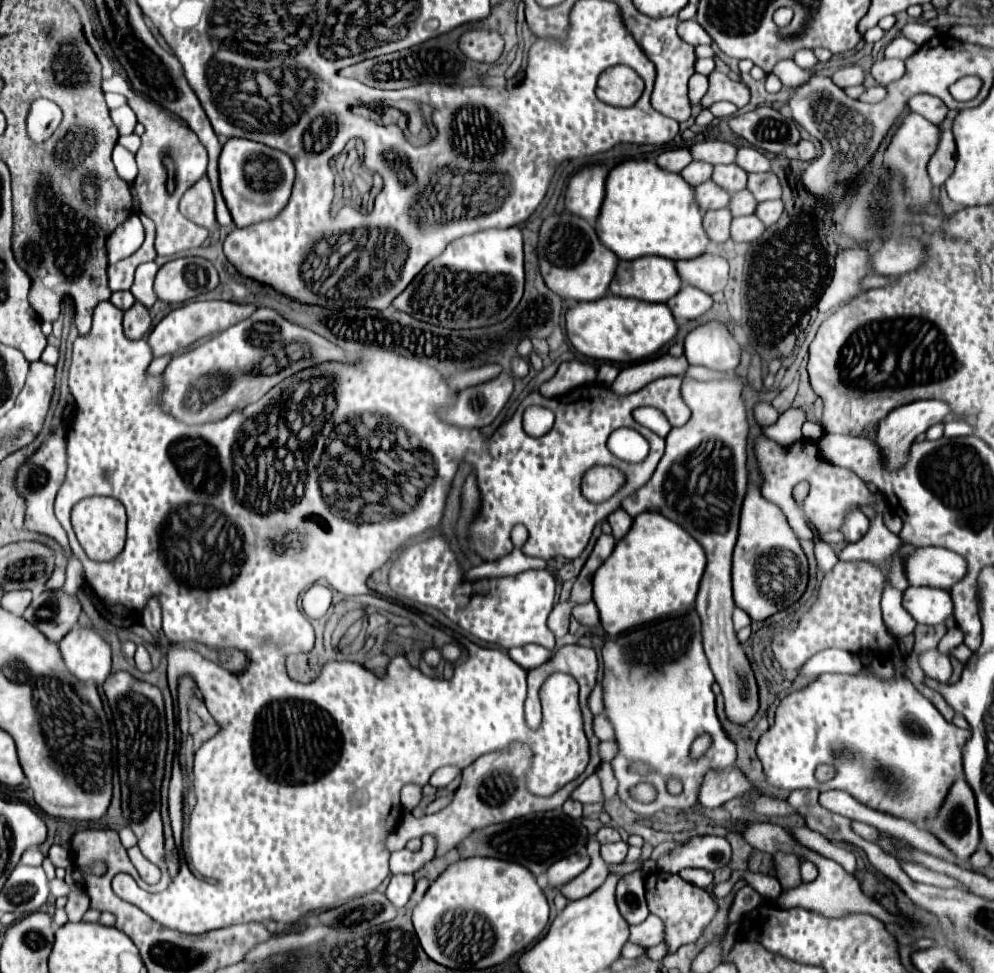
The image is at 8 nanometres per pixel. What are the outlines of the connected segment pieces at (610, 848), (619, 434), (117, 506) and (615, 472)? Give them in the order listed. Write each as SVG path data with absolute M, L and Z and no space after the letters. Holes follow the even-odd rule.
M624 841L606 843L600 847L600 855L608 865L610 863L622 863L626 859L626 851L628 851L628 843L624 843Z
M626 427L611 433L607 447L616 457L630 463L643 461L649 452L648 441L635 429Z
M97 496L79 501L71 512L71 524L80 545L84 547L86 555L94 557L96 561L114 559L122 547L126 537L126 511L124 505L112 497ZM94 545L94 547L92 547ZM90 547L90 549L88 549Z
M596 465L584 473L582 493L591 502L599 503L612 497L626 483L626 475L616 467Z

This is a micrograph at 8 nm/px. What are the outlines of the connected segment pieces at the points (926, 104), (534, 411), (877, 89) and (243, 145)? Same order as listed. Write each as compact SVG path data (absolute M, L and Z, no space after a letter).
M916 95L910 99L908 107L910 111L926 117L934 125L940 125L948 113L948 107L938 97L932 97L932 95Z
M528 407L524 411L524 431L532 437L546 435L552 429L554 423L554 413L546 407Z
M874 85L874 87L866 87L858 99L864 103L876 103L876 101L884 99L884 95L886 95L886 89L880 85Z
M232 137L220 153L220 185L236 227L248 227L276 217L288 203L294 183L292 159L268 145Z

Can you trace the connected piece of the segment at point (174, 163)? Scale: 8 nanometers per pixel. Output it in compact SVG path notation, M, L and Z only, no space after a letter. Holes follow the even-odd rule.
M116 75L114 81L116 81L116 91L120 91L128 97L130 109L136 113L138 121L146 129L142 135L142 147L136 153L138 177L134 181L138 197L140 197L140 209L144 213L139 215L142 225L144 225L144 243L130 257L126 257L114 265L108 265L108 287L112 291L126 291L132 287L136 267L140 263L154 261L156 251L158 251L158 255L174 255L184 249L200 247L204 243L204 239L208 237L208 229L198 227L196 223L192 223L178 211L178 201L184 195L184 191L190 189L190 185L194 185L206 173L208 155L206 155L206 149L202 149L202 143L198 141L198 137L190 131L190 127L182 119L178 119L170 111L162 109L160 105L136 95L132 91L132 87L128 85L128 81L122 79L120 75ZM168 165L170 165L170 169L168 169ZM155 236L156 249L154 246Z

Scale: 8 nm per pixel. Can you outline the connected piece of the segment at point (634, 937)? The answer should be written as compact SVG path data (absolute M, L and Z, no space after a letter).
M648 915L648 919L644 923L630 927L630 941L648 949L662 941L662 933L664 933L662 921L656 915Z

